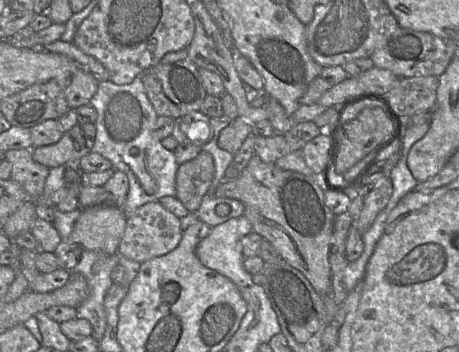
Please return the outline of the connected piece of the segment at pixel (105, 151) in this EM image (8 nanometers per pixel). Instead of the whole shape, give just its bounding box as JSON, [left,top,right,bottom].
[90,78,178,215]

